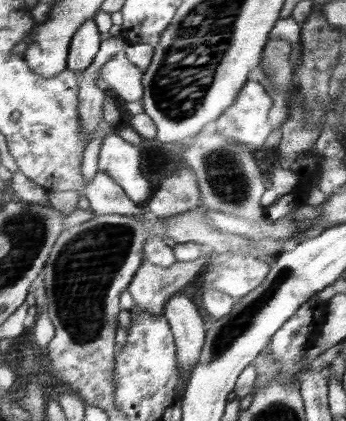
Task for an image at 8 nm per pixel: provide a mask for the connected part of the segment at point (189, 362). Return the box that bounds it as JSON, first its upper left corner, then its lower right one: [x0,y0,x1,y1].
[165,291,207,399]

